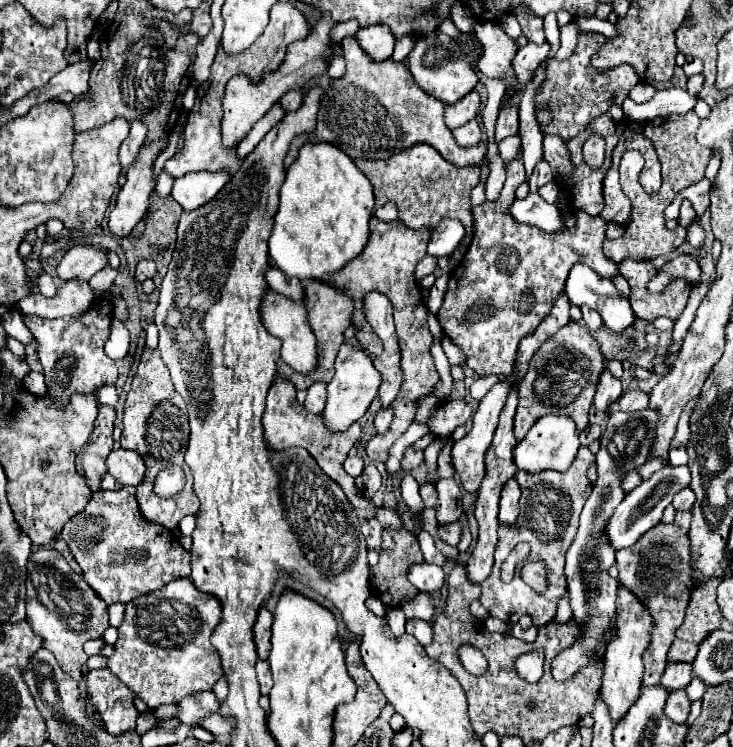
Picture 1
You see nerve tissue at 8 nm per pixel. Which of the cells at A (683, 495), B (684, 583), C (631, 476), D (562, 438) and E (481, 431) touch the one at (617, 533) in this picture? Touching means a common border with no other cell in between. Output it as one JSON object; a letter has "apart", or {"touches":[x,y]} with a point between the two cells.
{"A":{"touches":[676,492]},"B":{"touches":[639,537]},"C":{"touches":[634,488]},"D":"apart","E":"apart"}

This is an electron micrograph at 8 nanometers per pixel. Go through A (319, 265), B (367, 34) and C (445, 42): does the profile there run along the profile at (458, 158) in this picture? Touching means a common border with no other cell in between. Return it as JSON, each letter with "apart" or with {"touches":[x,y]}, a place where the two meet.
{"A":{"touches":[321,141]},"B":{"touches":[367,53]},"C":{"touches":[423,87]}}

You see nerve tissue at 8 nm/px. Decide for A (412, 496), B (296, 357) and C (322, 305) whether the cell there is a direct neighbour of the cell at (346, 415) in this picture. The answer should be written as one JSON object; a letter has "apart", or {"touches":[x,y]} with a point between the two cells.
{"A":"apart","B":"apart","C":{"touches":[334,362]}}

